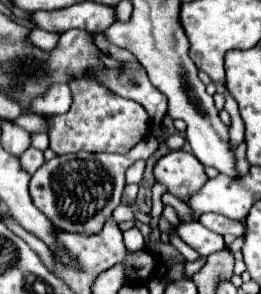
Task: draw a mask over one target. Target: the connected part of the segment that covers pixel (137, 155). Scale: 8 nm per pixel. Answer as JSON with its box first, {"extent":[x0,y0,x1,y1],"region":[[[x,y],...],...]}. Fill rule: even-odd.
{"extent":[30,137,158,233],"region":[[[156,137],[142,139],[130,153],[88,153],[78,151],[70,155],[56,155],[52,161],[46,161],[30,179],[30,197],[34,205],[46,213],[46,217],[58,229],[96,233],[102,229],[102,221],[112,215],[120,205],[120,197],[126,185],[124,171],[136,159],[148,159],[158,149]]]}

